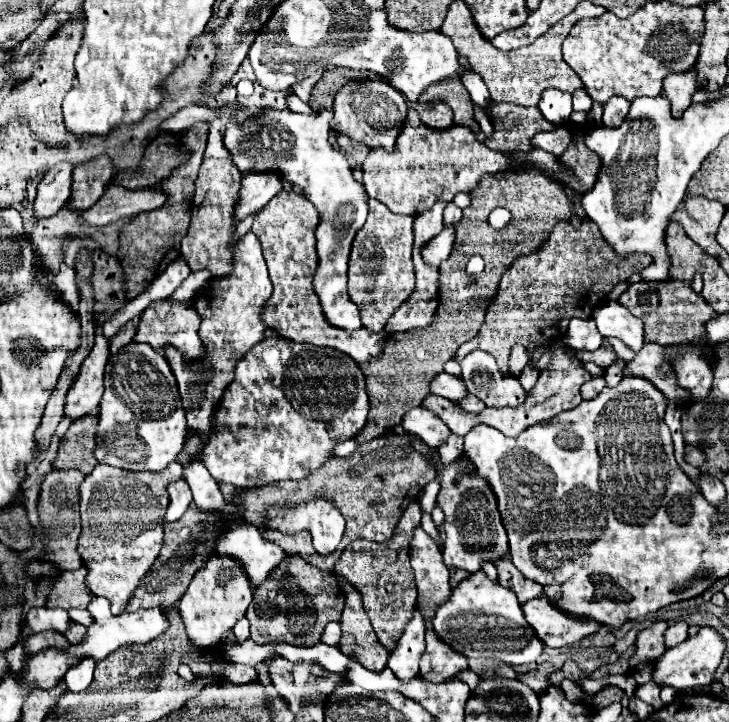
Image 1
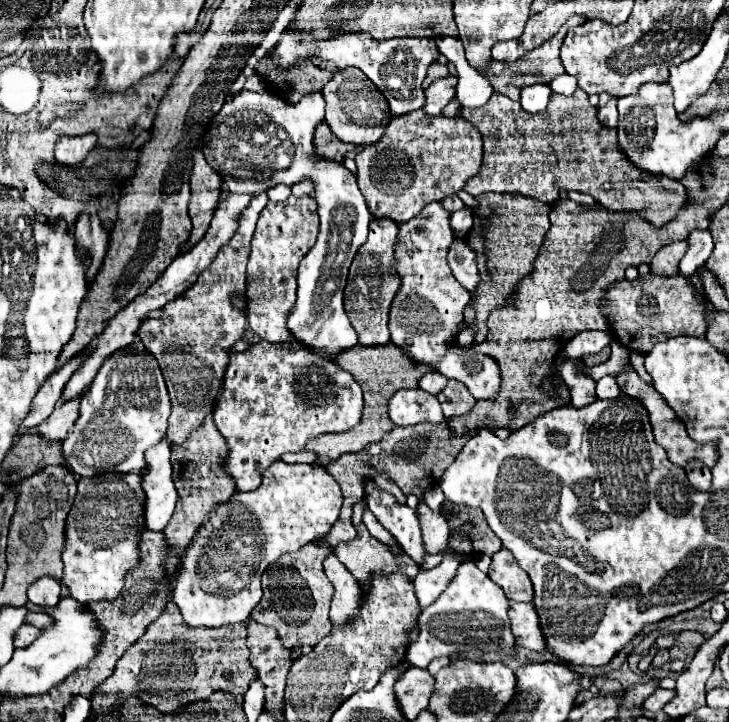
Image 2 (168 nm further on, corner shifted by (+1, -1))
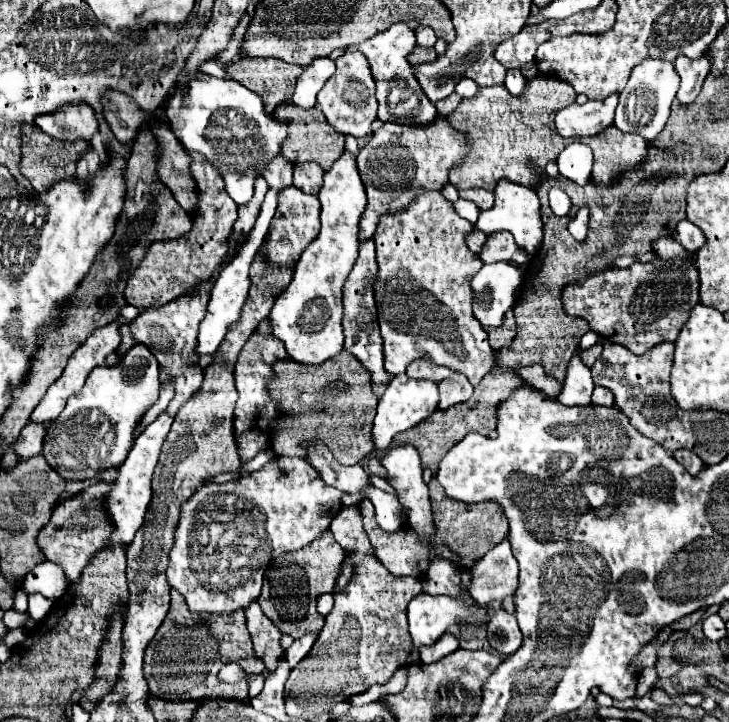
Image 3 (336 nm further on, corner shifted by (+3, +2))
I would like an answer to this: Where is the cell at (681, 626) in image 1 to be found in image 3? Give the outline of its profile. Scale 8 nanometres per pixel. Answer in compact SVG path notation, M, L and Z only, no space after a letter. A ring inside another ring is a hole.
M653 667L649 669L643 669L641 677L639 677L639 683L637 683L637 695L643 695L649 691L649 687L657 681L657 671Z

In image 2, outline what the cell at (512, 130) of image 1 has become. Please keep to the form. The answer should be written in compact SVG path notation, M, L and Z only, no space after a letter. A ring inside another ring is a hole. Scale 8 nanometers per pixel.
M577 88L571 96L551 94L551 104L537 114L525 112L519 102L493 92L489 102L481 108L461 108L461 116L475 124L475 128L483 136L483 164L479 168L479 174L475 174L463 190L479 196L485 192L499 192L499 194L523 194L535 200L541 200L545 204L551 204L559 200L559 190L577 190L583 194L589 194L597 200L597 204L603 204L609 210L629 210L639 212L655 226L663 226L669 220L677 216L677 212L685 204L685 188L681 182L667 180L665 176L647 176L647 172L639 172L635 164L627 164L627 156L619 152L617 142L617 130L605 128L595 118L595 108L589 104L587 94Z

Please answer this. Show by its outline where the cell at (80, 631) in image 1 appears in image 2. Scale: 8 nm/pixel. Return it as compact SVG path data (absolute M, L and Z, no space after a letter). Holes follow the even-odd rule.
M29 612L27 614L27 624L35 626L35 628L45 628L51 624L51 618L45 612Z

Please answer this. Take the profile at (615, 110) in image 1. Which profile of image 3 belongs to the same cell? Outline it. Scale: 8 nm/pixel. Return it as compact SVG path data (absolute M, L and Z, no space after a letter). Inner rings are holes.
M617 95L603 101L587 101L585 105L573 103L561 109L555 117L557 133L561 137L587 137L597 135L613 123L613 113L617 107Z

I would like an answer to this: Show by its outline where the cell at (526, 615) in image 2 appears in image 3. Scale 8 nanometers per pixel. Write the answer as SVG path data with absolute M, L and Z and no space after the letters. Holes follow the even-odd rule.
M499 609L493 613L489 625L487 625L487 639L493 649L497 649L503 655L515 653L521 643L521 629L517 627L517 617L505 609Z

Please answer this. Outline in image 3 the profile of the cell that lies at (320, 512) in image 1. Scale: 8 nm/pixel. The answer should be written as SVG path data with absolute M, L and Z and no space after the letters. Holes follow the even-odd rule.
M277 457L275 461L269 461L267 465L263 465L259 471L253 471L253 473L241 477L239 481L229 481L229 483L221 483L221 485L219 483L207 483L207 485L203 485L201 489L197 489L197 495L193 495L183 505L181 521L179 521L177 533L175 533L175 545L173 545L171 555L169 555L169 569L167 569L169 585L173 589L177 589L185 597L185 601L187 601L187 605L189 605L189 609L193 613L219 613L219 615L223 615L223 613L233 613L235 609L247 609L259 597L259 593L261 593L261 583L263 583L263 573L265 573L267 561L271 557L275 557L277 551L287 551L287 549L293 549L295 551L295 549L301 549L301 547L309 545L317 537L321 537L329 529L333 515L343 507L343 503L341 503L341 497L343 495L345 493L341 489L335 489L335 487L327 485L319 477L317 469L311 467L307 461L303 461L299 457Z

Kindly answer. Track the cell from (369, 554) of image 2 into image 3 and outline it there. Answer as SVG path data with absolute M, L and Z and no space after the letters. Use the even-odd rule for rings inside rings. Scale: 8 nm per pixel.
M343 507L331 521L331 533L335 535L335 541L343 547L345 553L363 553L363 555L375 555L373 545L369 543L367 533L363 531L361 513L353 507Z

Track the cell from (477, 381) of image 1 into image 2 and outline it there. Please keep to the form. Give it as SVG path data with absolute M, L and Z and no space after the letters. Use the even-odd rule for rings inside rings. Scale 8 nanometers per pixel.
M433 202L433 204L427 204L421 210L421 214L417 214L409 222L399 224L399 244L395 244L395 270L401 276L401 286L399 286L399 292L395 294L395 300L393 300L391 312L389 312L391 342L397 348L401 348L415 364L431 366L433 370L437 370L439 374L443 374L447 378L461 380L475 398L479 398L479 400L493 398L499 392L499 382L501 382L499 366L495 364L495 360L491 360L489 356L479 354L471 348L459 348L455 344L457 334L461 330L461 322L463 322L463 310L469 304L471 296L455 280L449 264L447 264L449 246L455 242L455 232L451 230L449 216L451 214L443 208L441 202Z

